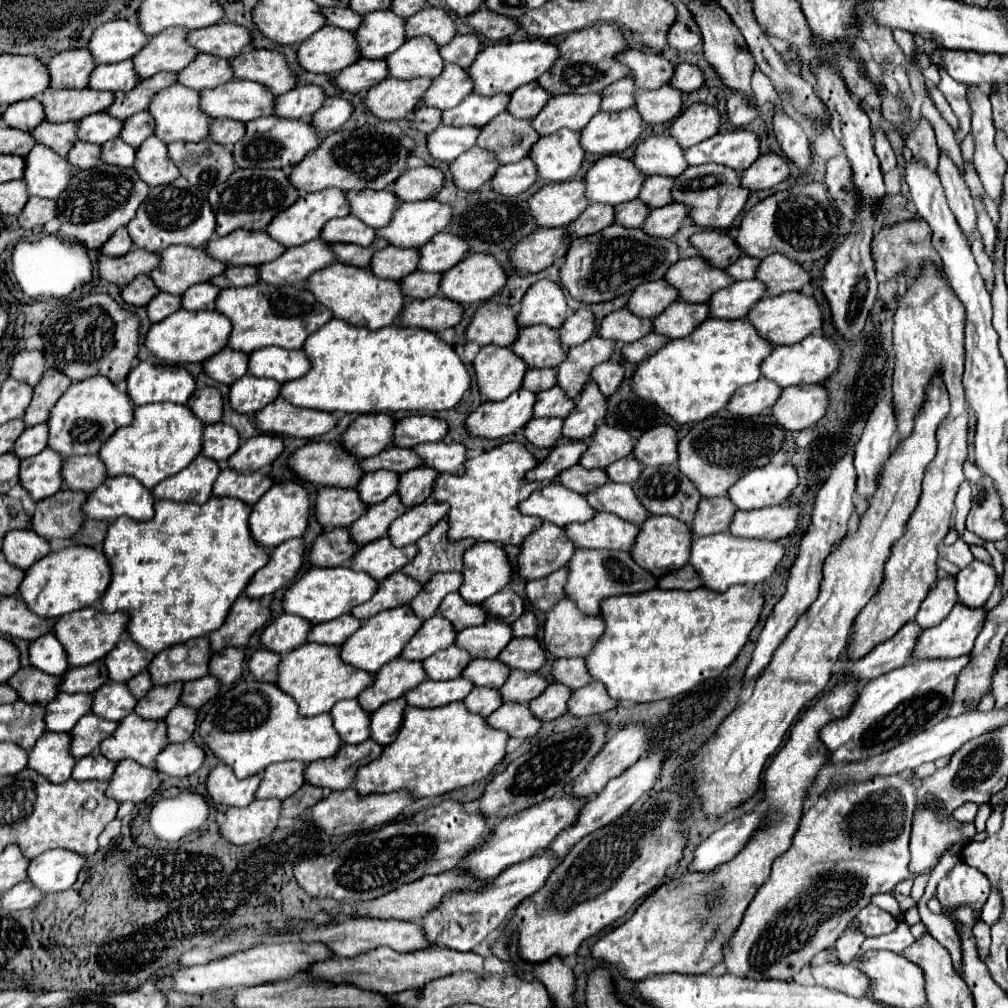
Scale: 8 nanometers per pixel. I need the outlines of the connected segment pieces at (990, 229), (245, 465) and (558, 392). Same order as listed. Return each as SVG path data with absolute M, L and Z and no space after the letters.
M981 212L979 218L977 218L977 230L981 232L983 236L983 242L985 242L985 250L989 256L993 256L993 244L995 244L995 224L991 222L991 218L987 216L987 212Z
M259 434L241 444L241 448L227 460L227 468L239 474L253 474L269 466L283 452L283 440L279 436Z
M557 386L543 390L537 394L533 418L565 418L573 410L575 402L565 396L565 392Z

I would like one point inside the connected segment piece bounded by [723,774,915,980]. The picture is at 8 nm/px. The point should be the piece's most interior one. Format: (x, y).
(852, 843)

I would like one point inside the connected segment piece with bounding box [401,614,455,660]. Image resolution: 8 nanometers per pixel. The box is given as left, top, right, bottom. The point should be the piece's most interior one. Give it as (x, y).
(435, 634)

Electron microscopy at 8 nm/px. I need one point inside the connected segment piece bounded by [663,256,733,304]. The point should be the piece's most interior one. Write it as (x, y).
(693, 278)

